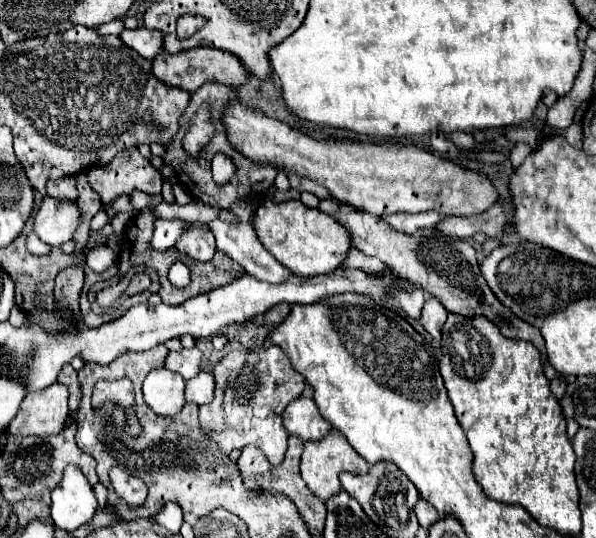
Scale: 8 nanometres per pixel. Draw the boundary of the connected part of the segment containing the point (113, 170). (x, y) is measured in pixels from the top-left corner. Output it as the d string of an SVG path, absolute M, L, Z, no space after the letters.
M130 147L124 157L120 151L120 157L110 165L88 169L88 181L102 197L102 203L112 203L120 195L130 195L132 191L158 195L164 183L160 171L154 169L136 147Z

